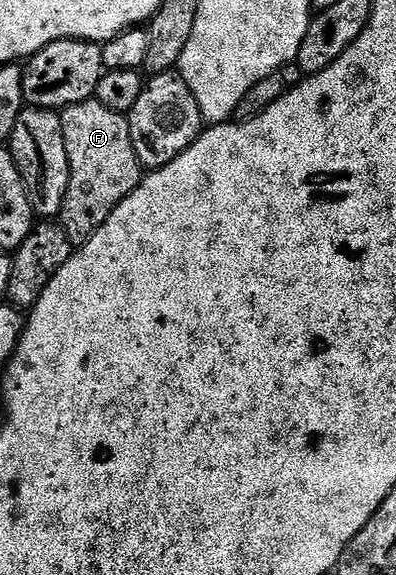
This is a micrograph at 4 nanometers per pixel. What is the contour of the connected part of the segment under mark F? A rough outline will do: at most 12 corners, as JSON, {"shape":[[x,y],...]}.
{"shape":[[59,115],[70,184],[58,222],[80,244],[139,188],[125,115]]}

